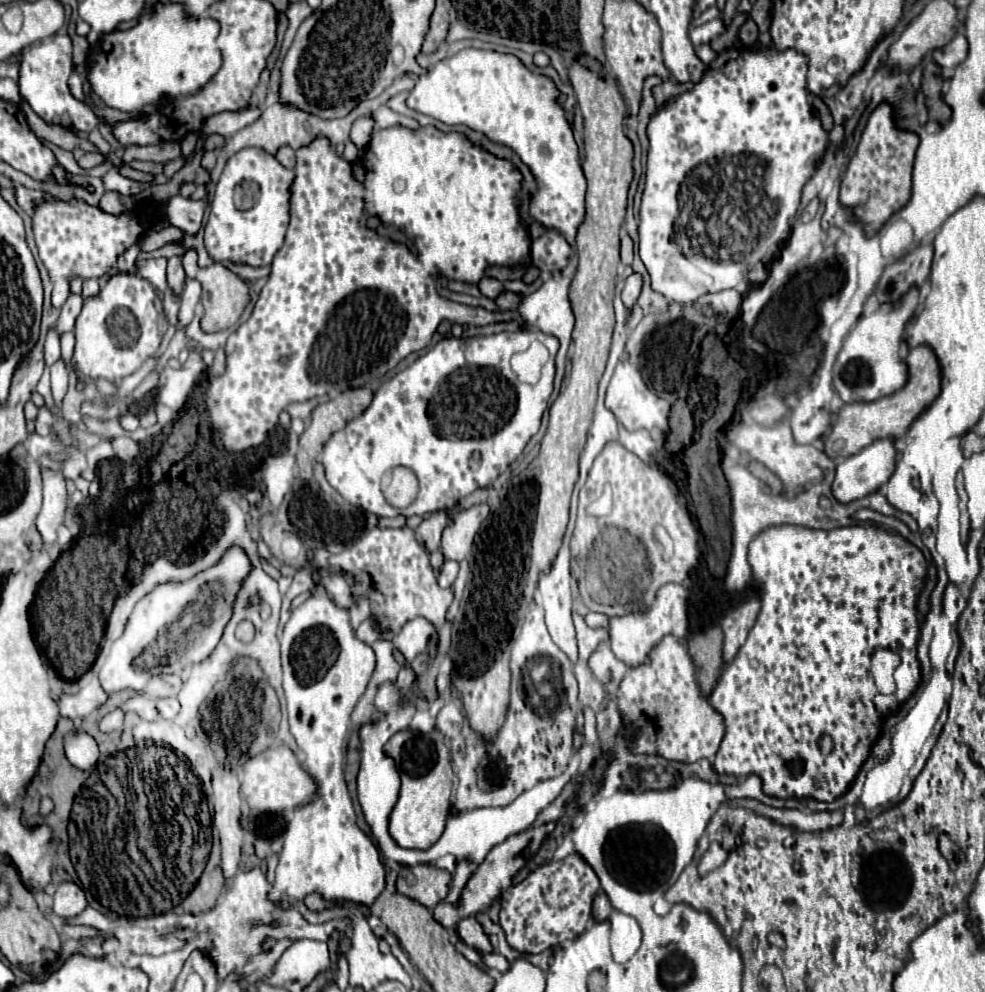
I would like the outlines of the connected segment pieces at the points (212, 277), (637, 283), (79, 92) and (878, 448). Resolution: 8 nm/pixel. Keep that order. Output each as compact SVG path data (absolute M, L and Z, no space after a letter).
M218 262L202 268L196 280L202 284L202 330L214 334L232 328L250 300L246 282Z
M638 274L628 276L628 280L624 284L624 290L622 290L622 300L624 300L626 308L630 308L636 302L636 298L640 294L640 288L642 288L642 278Z
M74 76L68 80L68 86L70 86L70 92L76 100L84 102L84 84L82 84L82 78L80 76Z
M878 440L872 442L870 446L866 446L864 450L860 450L858 454L846 458L844 462L840 462L836 466L836 478L832 482L832 496L840 502L840 504L850 504L858 498L864 498L866 494L876 492L882 484L888 482L890 474L894 472L896 466L896 450L892 440Z

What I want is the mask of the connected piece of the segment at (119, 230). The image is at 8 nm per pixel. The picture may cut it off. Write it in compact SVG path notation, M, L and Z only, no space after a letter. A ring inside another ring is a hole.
M72 200L72 202L54 202L54 204L38 206L36 214L32 216L32 222L34 222L34 238L36 238L40 260L46 262L52 284L54 284L52 306L62 308L68 294L70 294L68 280L74 274L70 274L70 266L68 266L68 272L64 274L64 270L60 266L52 266L52 262L90 262L90 260L98 260L98 268L108 272L114 266L116 256L122 254L124 250L128 250L134 242L138 242L144 236L144 232L150 228L154 218L150 218L146 214L112 216L112 214L102 212L100 208L92 208L84 202Z

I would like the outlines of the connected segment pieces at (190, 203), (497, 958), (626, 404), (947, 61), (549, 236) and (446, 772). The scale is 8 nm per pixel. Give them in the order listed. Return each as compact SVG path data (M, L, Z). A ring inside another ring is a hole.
M176 196L176 200L178 200L176 208L174 208L174 198L168 200L170 224L180 228L182 232L196 234L200 230L200 224L202 224L202 216L204 216L204 210L208 204L208 196L202 200L190 200L190 198Z
M496 952L482 954L482 962L486 964L486 968L490 968L490 970L498 970L498 972L506 972L506 970L510 968L510 962L508 962L502 954L496 954Z
M624 356L618 362L616 372L610 380L610 386L608 386L608 392L606 392L606 408L616 416L616 420L626 430L634 432L634 430L640 430L640 428L646 428L646 430L652 430L656 426L666 428L666 418L668 418L670 404L666 404L652 390L648 390L648 386L644 384L644 380L640 376L640 370L634 364L628 362L628 356ZM644 420L646 420L646 426L644 426Z
M956 34L948 44L944 44L942 48L936 48L932 52L932 58L940 68L954 68L954 66L958 66L958 62L964 62L964 58L966 58L964 34Z
M548 228L532 242L532 264L542 272L562 270L570 262L570 250L572 248L566 238L558 230Z
M402 730L386 742L384 754L394 760L400 776L406 778L402 780L398 802L390 814L390 836L402 848L426 850L442 836L446 818L450 814L454 770L444 736L438 730L432 730L428 734Z

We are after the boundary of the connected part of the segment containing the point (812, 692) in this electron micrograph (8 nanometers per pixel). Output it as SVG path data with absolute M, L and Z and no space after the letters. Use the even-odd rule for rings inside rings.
M786 524L786 526L772 526L772 528L768 528L756 536L748 548L748 562L752 568L752 576L754 576L756 584L760 586L762 608L760 608L760 614L758 614L754 628L750 630L750 634L746 638L746 644L738 650L732 664L728 664L728 666L724 664L722 676L710 694L710 704L724 716L724 722L726 722L726 736L720 744L720 750L718 750L712 766L718 774L734 774L734 776L758 774L764 782L764 792L770 796L776 796L776 798L812 796L816 800L832 802L834 798L838 798L840 794L844 794L848 790L848 786L854 782L862 762L868 758L872 744L878 740L882 716L888 710L894 710L904 700L908 700L920 682L920 666L918 666L918 658L916 658L916 644L918 644L916 590L920 590L920 576L924 576L924 572L926 572L924 554L914 544L910 544L904 536L900 536L898 532L878 528L878 526L870 526L870 524L868 526L856 524L856 526L834 528L834 530L810 530L804 526L788 526ZM878 648L890 648L892 652L902 656L902 664L894 672L896 692L890 696L884 696L876 690L874 678L870 674L868 662L872 662L872 654ZM824 736L832 738L832 750L830 752L826 748L822 748ZM818 776L822 776L822 780L824 780L824 784L820 788L814 786Z

